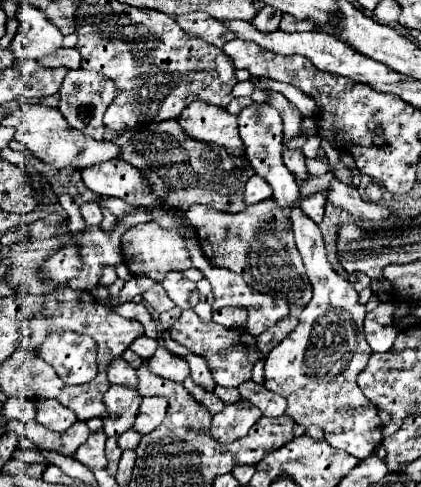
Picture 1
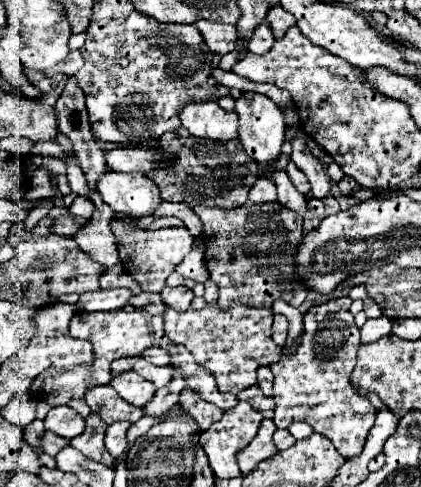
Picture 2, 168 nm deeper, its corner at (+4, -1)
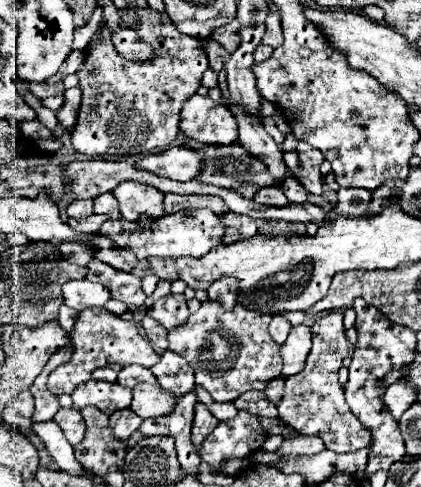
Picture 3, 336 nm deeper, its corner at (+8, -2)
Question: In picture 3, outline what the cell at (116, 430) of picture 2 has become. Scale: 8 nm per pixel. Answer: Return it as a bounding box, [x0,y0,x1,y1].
[110,409,142,439]

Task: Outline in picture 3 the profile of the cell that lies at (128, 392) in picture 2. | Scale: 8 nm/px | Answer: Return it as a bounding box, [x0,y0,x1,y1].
[130,383,178,419]

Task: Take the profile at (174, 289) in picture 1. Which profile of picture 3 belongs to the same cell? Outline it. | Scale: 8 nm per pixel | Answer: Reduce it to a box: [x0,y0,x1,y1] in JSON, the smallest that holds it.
[146,295,190,331]

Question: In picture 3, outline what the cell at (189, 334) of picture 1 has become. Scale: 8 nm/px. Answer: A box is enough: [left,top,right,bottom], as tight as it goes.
[168,301,282,401]

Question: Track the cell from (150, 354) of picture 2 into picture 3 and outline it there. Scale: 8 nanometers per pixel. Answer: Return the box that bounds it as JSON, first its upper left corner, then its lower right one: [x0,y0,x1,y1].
[152,351,194,396]

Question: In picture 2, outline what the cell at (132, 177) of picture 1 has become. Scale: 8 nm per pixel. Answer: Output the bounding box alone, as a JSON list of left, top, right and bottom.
[96,172,160,218]

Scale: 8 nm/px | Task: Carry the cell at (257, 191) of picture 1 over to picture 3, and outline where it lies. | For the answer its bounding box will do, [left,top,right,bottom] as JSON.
[254,187,288,207]

